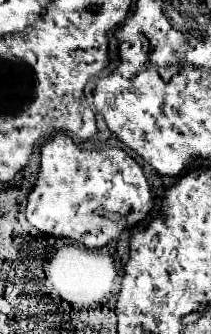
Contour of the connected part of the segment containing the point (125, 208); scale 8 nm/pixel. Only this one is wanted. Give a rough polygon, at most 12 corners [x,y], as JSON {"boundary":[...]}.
{"boundary":[[41,149],[27,221],[99,248],[153,199],[123,149]]}

